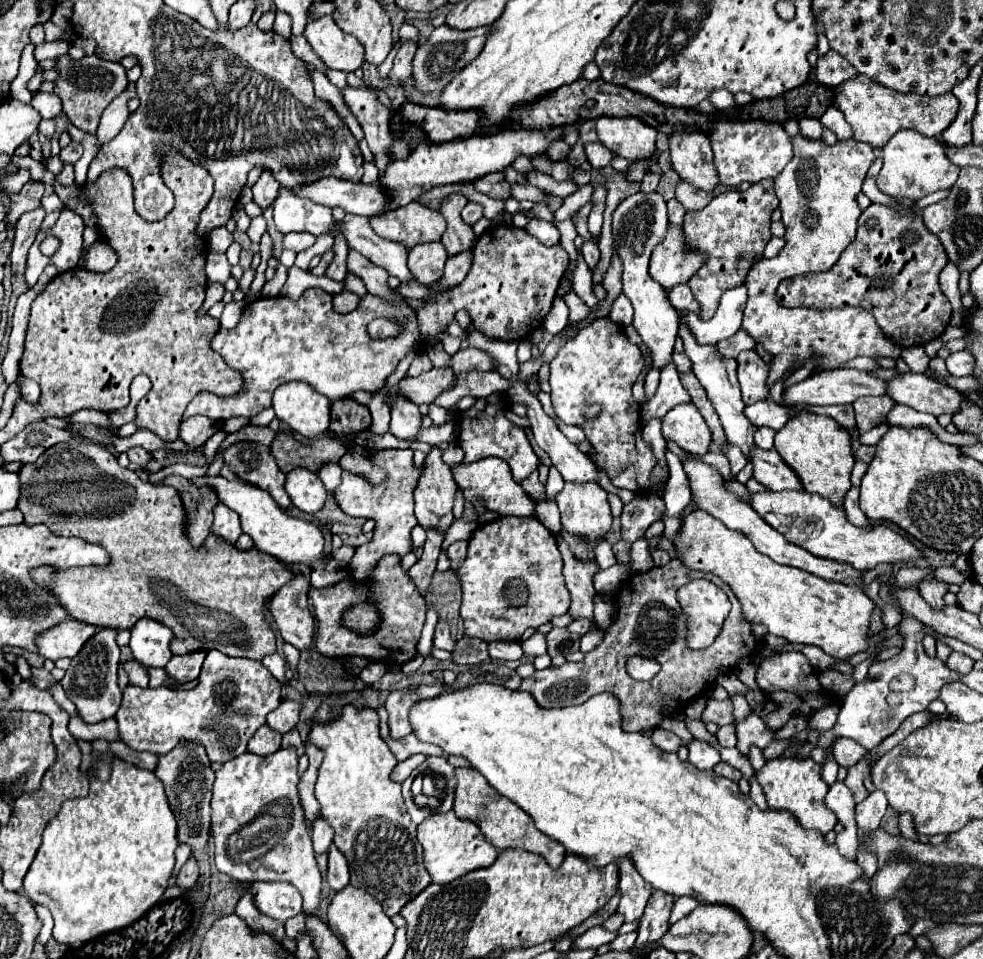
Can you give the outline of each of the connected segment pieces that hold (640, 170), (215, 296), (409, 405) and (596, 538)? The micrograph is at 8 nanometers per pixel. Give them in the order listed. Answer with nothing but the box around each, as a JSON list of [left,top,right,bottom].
[[625,152,659,182],[199,284,225,316],[389,396,421,440],[555,482,611,552]]

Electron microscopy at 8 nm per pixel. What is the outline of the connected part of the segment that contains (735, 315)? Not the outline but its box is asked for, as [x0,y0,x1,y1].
[687,286,747,344]

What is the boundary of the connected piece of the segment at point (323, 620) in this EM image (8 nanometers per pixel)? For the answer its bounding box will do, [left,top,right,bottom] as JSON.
[309,556,423,664]

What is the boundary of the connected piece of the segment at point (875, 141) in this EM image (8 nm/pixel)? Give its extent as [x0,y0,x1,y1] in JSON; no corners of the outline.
[833,74,959,148]

